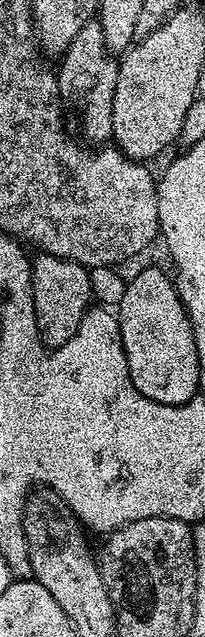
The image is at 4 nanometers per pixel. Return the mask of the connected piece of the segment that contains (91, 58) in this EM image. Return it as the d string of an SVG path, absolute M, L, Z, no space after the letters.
M93 19L74 35L70 47L59 58L58 80L61 94L72 100L76 113L80 116L79 136L85 142L100 147L112 141L112 124L114 123L114 87L118 87L117 58L106 47L99 20Z

